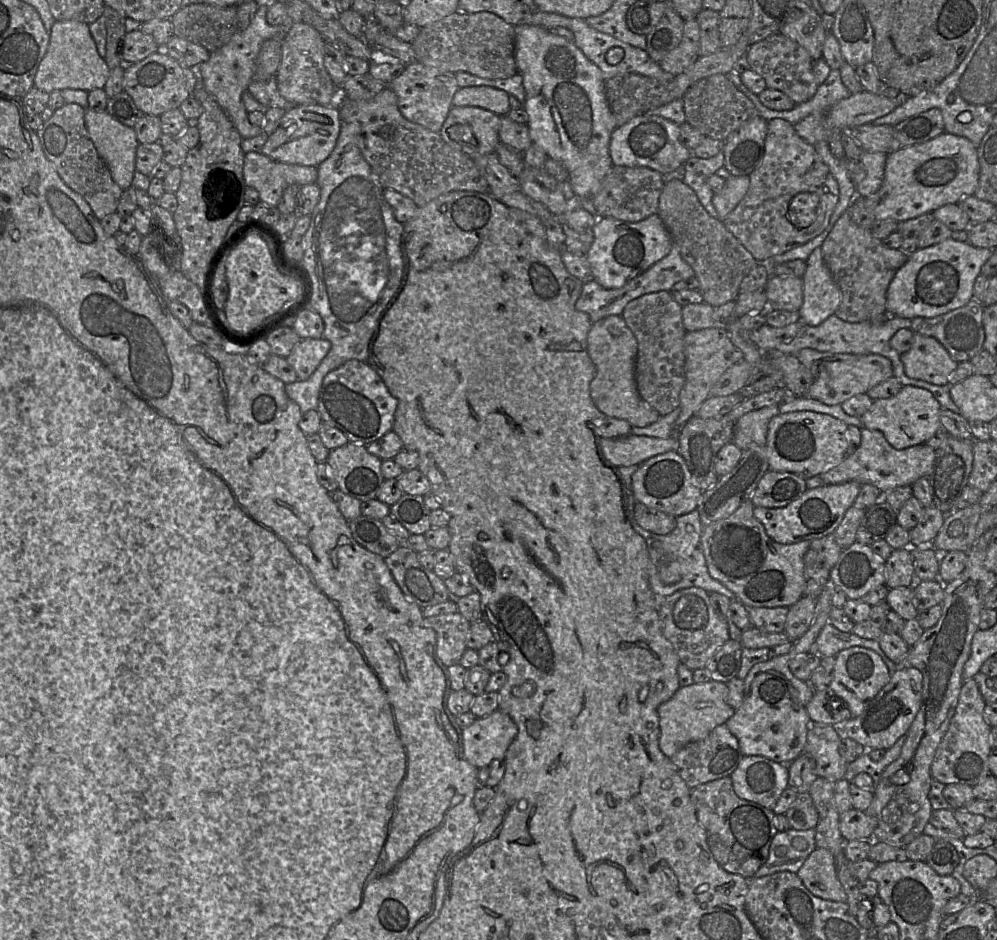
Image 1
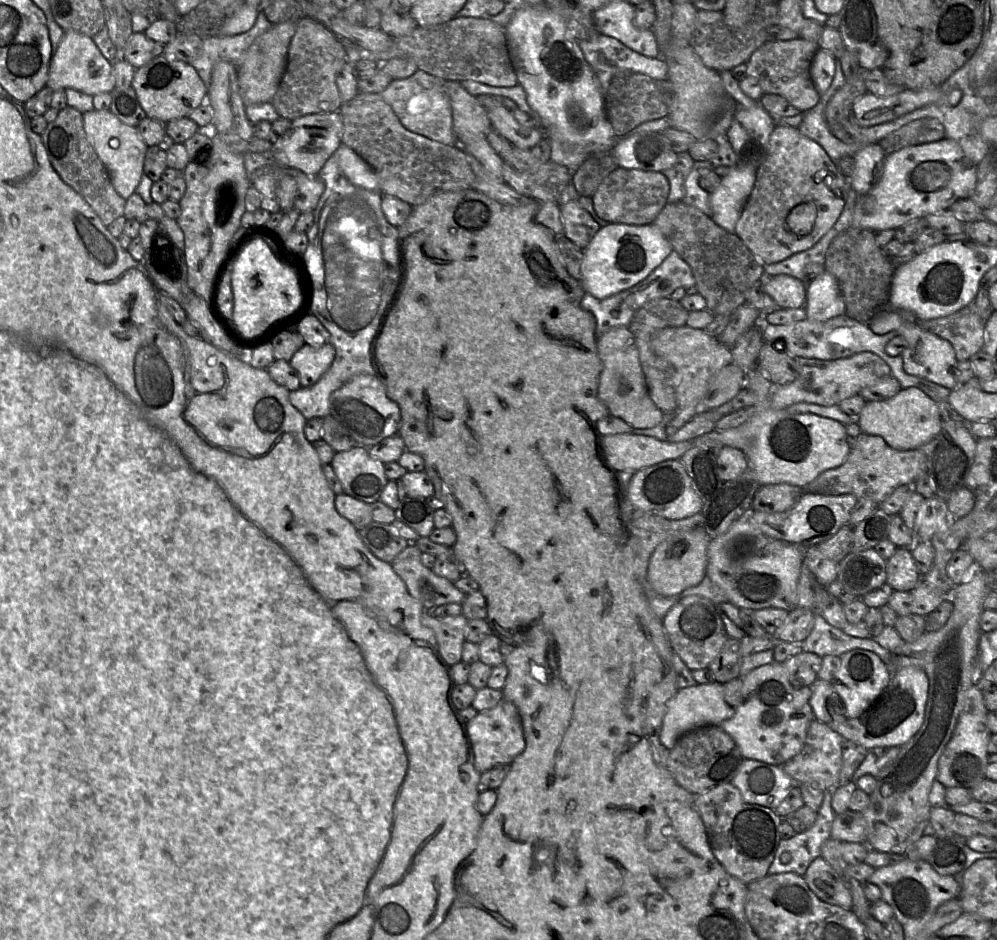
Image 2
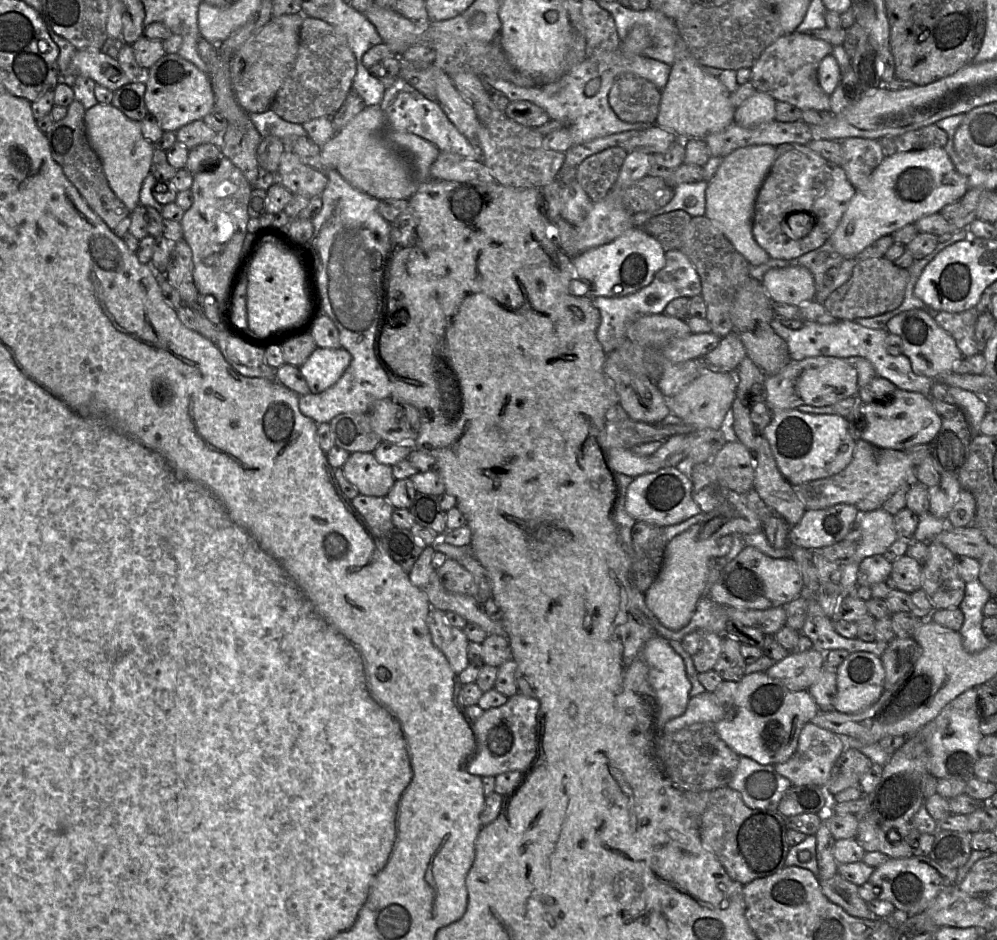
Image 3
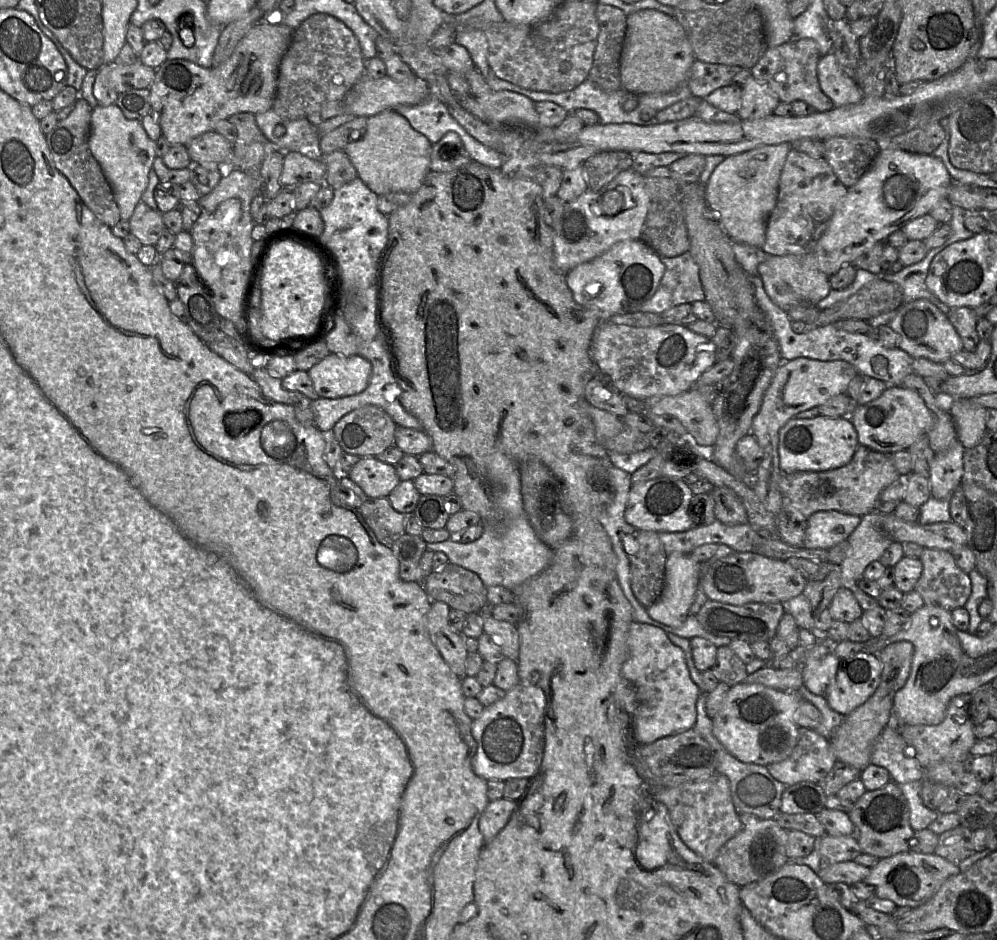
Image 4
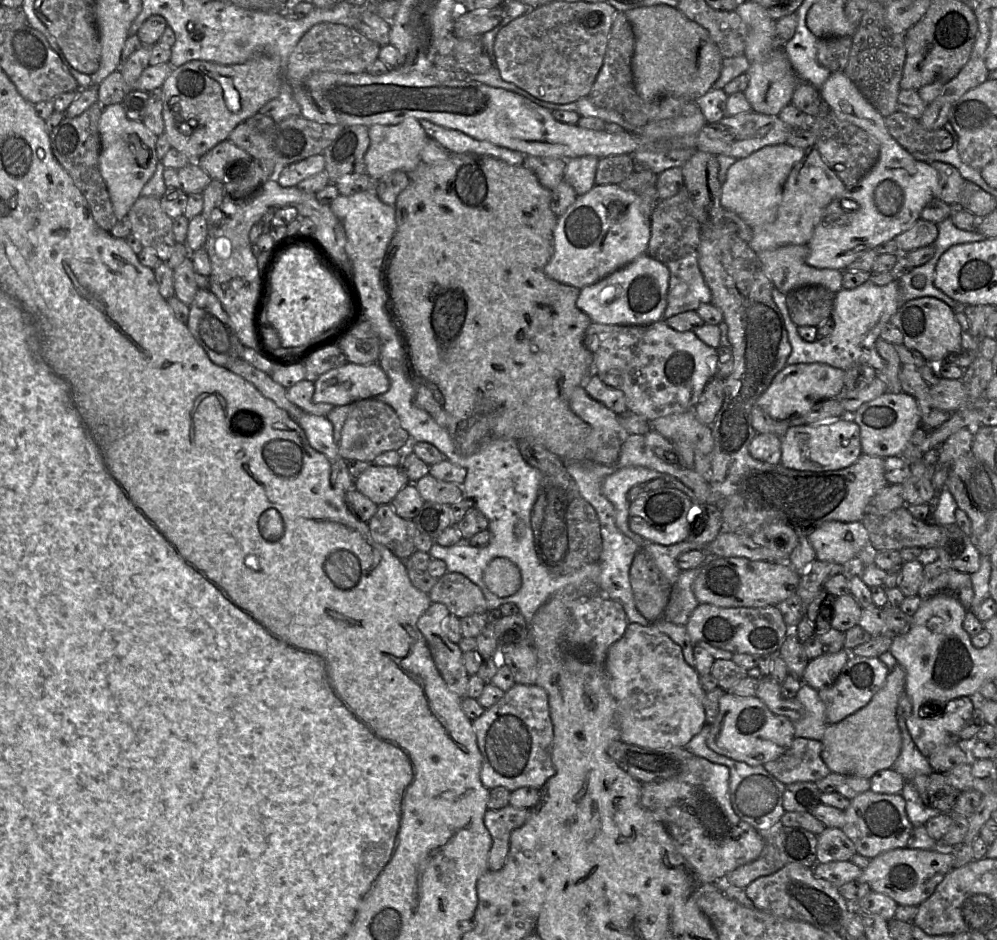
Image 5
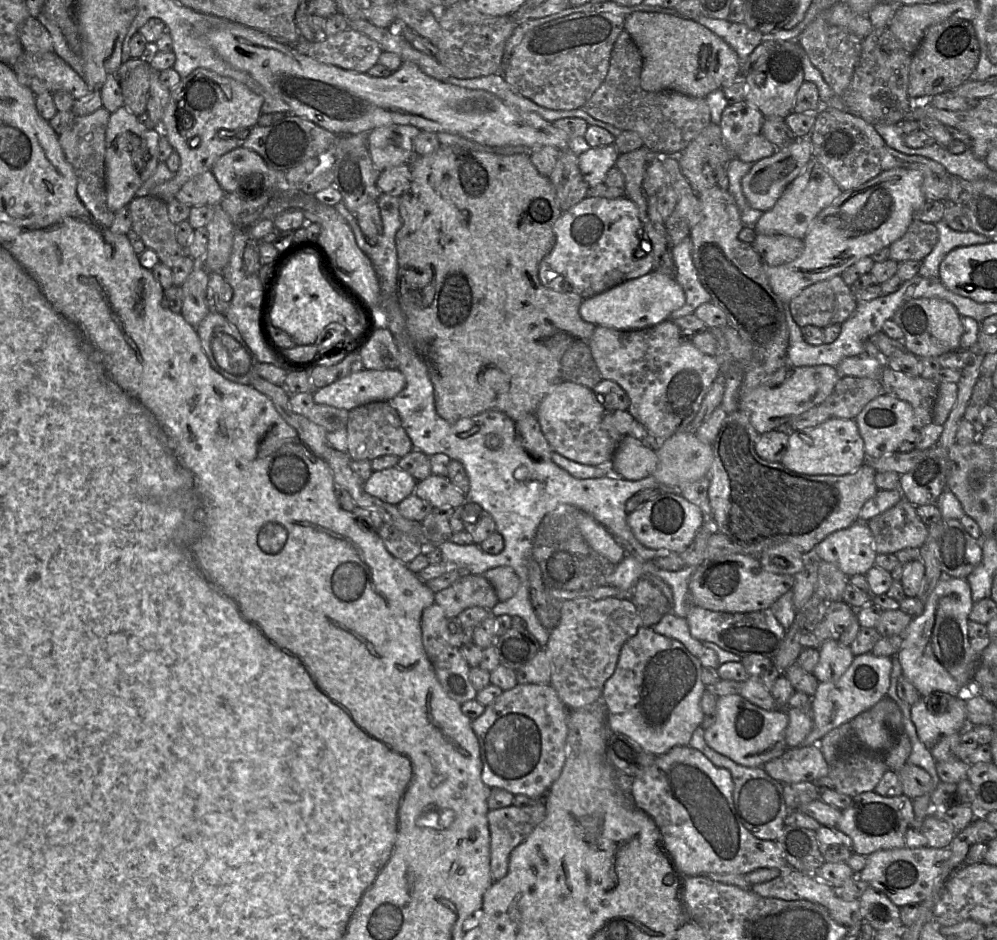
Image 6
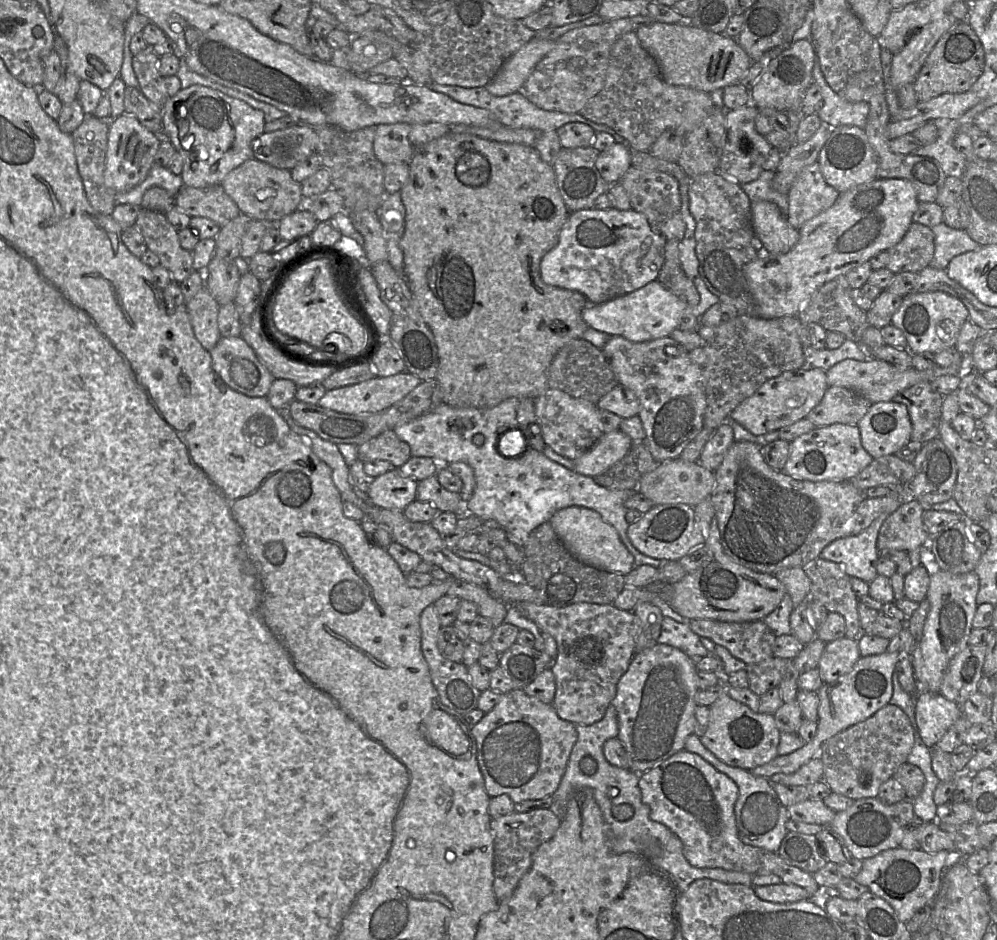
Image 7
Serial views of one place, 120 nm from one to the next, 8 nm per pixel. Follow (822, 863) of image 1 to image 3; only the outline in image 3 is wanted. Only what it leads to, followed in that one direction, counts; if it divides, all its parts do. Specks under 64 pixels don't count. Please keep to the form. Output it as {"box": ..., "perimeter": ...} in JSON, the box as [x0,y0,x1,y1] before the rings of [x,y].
{"box":[820,873,878,920],"perimeter":[[[839,873],[828,880],[820,881],[820,886],[828,900],[840,906],[849,915],[868,920],[878,919],[869,910],[867,902],[860,897],[859,886],[847,881]]]}

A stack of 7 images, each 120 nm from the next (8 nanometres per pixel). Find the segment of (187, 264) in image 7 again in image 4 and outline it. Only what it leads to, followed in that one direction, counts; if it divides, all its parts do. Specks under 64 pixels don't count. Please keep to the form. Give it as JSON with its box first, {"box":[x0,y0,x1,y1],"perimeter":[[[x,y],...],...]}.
{"box":[129,201,166,246],"perimeter":[[[142,201],[136,205],[129,219],[129,225],[131,235],[135,236],[142,245],[155,246],[166,229],[162,213]]]}

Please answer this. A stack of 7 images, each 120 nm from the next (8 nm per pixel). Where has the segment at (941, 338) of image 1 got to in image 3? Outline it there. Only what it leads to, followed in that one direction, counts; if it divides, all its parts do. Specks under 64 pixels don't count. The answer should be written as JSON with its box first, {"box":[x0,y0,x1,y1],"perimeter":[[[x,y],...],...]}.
{"box":[926,308,979,357],"perimeter":[[[927,308],[926,313],[954,338],[963,357],[979,353],[975,336],[975,325],[979,315],[976,309],[968,309],[963,312],[940,311],[935,313]]]}

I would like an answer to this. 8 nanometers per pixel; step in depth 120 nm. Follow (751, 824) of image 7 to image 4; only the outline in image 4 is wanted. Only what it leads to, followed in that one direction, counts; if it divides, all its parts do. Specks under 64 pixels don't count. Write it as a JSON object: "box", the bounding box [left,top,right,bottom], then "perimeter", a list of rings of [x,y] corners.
{"box":[694,694,787,819],"perimeter":[[[701,694],[696,701],[696,723],[694,727],[716,754],[716,772],[728,778],[730,794],[736,811],[752,814],[760,819],[776,818],[780,814],[782,794],[787,786],[776,780],[765,766],[744,763],[725,750],[713,735],[712,719],[706,712],[706,694]]]}

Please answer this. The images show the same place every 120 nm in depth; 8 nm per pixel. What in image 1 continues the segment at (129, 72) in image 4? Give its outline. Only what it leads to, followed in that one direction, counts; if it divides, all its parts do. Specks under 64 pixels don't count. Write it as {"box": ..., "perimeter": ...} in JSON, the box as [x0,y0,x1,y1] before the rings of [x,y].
{"box":[34,20,110,94],"perimeter":[[[76,20],[56,21],[49,32],[47,52],[34,76],[34,87],[50,94],[64,89],[103,89],[110,69],[99,55],[89,25]]]}

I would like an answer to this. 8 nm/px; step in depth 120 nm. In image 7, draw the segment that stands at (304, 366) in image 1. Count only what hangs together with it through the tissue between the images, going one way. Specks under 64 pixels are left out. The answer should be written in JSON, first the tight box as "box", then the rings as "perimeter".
{"box":[317,371,422,414],"perimeter":[[[408,371],[387,377],[375,376],[370,380],[358,384],[326,391],[317,405],[345,414],[373,414],[385,410],[401,401],[421,382],[422,380],[418,376]]]}

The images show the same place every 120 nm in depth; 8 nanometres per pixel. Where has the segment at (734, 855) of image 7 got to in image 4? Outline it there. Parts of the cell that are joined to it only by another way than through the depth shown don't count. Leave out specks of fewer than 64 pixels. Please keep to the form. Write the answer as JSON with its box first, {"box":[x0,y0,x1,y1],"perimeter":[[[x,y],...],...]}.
{"box":[654,772,741,863],"perimeter":[[[719,772],[671,788],[658,787],[654,797],[667,808],[670,820],[684,844],[707,862],[713,863],[720,848],[741,829],[728,778]]]}

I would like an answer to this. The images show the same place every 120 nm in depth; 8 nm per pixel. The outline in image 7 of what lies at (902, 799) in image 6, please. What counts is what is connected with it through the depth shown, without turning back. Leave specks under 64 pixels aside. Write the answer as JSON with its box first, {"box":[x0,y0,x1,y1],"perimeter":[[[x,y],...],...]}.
{"box":[827,797,914,861],"perimeter":[[[877,797],[862,798],[854,800],[846,810],[837,812],[827,827],[841,836],[853,858],[864,861],[885,850],[900,847],[904,828],[914,817],[912,800],[886,804]]]}

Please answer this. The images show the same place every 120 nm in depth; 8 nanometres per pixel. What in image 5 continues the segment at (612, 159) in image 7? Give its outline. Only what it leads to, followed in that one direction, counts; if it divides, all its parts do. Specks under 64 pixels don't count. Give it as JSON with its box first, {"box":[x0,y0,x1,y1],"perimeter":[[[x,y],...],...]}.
{"box":[563,156,599,196],"perimeter":[[[583,156],[566,160],[563,180],[573,187],[581,196],[592,189],[595,184],[595,173],[599,158]]]}

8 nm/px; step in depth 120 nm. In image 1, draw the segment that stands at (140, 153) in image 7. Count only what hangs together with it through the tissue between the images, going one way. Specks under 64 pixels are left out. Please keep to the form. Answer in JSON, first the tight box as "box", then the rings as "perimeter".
{"box":[85,109,139,190],"perimeter":[[[86,109],[85,125],[93,144],[122,190],[132,187],[139,142],[133,127],[114,119],[106,111]]]}

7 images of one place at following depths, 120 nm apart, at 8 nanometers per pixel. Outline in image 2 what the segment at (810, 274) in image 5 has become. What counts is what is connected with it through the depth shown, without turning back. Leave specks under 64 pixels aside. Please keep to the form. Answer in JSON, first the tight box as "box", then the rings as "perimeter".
{"box":[765,274,807,308],"perimeter":[[[779,274],[765,278],[765,291],[779,308],[805,307],[807,285],[793,276]]]}

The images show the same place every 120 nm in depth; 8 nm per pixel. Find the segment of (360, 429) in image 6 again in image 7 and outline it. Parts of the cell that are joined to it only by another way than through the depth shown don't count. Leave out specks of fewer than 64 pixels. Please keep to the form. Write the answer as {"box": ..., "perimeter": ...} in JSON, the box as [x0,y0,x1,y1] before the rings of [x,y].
{"box":[358,430,412,468],"perimeter":[[[394,430],[385,431],[358,446],[358,454],[359,460],[363,462],[386,460],[394,468],[400,468],[412,457],[410,446],[401,440]]]}

